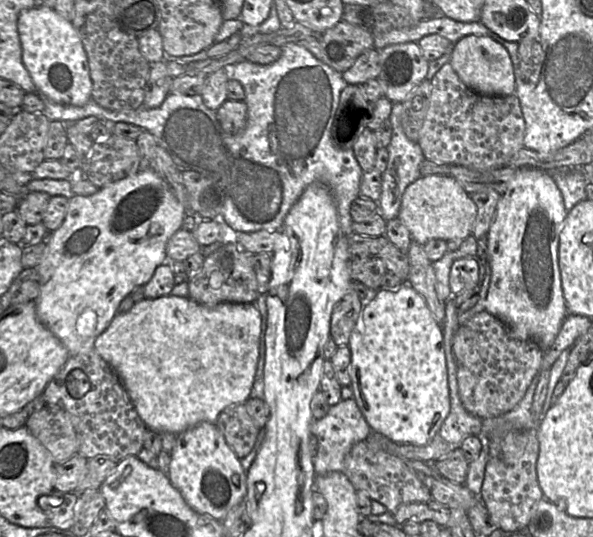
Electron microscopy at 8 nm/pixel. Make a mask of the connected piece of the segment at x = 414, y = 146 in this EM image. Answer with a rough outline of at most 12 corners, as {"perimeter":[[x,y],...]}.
{"perimeter":[[393,103],[389,160],[382,176],[379,212],[399,217],[406,188],[421,177],[425,160],[402,127]]}

